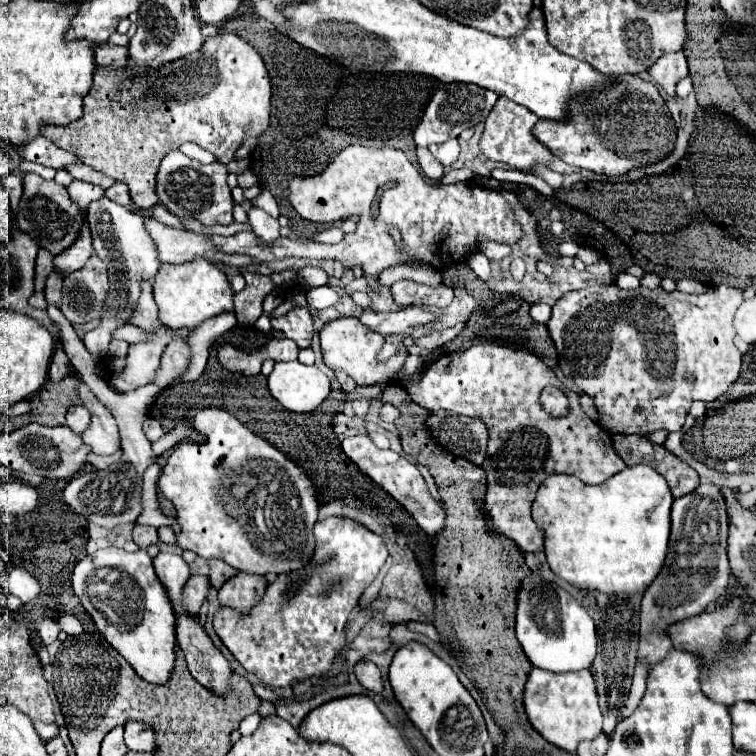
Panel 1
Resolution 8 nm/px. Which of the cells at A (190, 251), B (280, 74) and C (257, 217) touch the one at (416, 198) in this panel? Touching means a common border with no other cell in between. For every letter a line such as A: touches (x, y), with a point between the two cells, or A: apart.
A: touches (234, 253)
B: touches (341, 151)
C: touches (262, 239)

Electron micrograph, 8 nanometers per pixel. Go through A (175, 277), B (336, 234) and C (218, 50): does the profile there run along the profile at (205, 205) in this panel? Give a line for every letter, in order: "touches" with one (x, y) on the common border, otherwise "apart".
A: apart
B: apart
C: touches (158, 170)

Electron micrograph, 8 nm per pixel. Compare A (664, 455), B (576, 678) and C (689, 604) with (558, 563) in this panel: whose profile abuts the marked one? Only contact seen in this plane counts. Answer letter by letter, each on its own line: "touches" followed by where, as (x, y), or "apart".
A: touches (658, 473)
B: apart
C: touches (667, 549)

